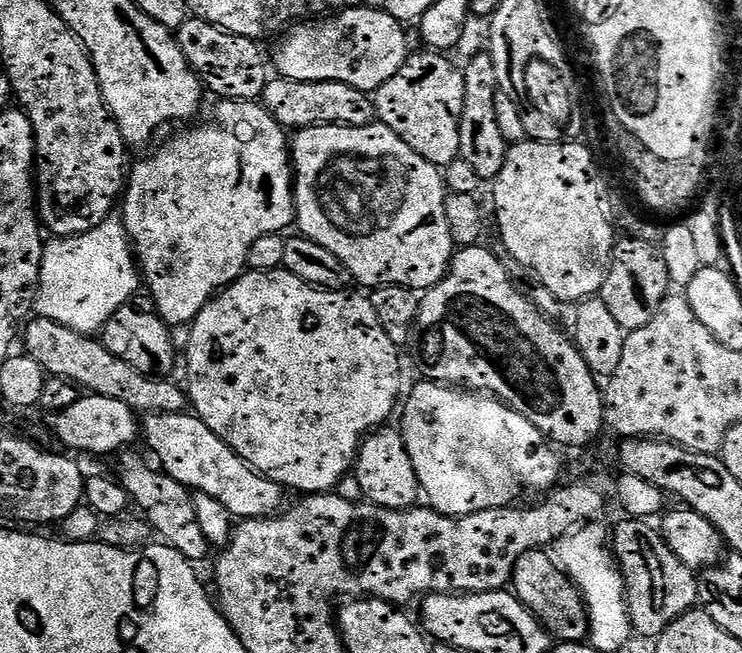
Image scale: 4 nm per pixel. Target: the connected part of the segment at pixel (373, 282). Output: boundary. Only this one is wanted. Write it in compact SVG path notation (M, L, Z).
M379 122L363 124L357 128L349 128L347 124L317 124L314 128L302 128L291 137L290 159L294 169L294 199L296 202L294 224L299 235L306 237L307 240L318 242L318 246L326 246L326 250L330 250L334 258L344 263L346 270L357 285L365 284L365 286L360 286L368 290L382 288L385 284L396 284L400 289L427 290L433 288L439 280L448 275L454 255L454 245L450 226L446 222L446 206L444 205L446 185L441 169L431 164L426 158L422 158L422 154L410 150L410 146L406 146L406 142L402 142L402 138L394 134L394 130L390 130Z

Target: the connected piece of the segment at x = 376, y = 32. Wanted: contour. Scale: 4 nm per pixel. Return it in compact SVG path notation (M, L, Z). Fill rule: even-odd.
M363 6L346 8L315 22L300 22L283 37L274 68L285 80L333 80L372 94L390 82L408 60L410 49L404 28L390 14Z

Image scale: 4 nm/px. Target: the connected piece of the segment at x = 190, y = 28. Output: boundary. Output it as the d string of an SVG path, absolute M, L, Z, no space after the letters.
M189 18L189 20L178 29L178 39L182 54L186 54L188 64L196 75L200 77L200 83L205 89L208 88L216 95L216 98L225 100L250 100L259 101L264 94L264 88L270 79L270 64L264 61L264 52L259 47L257 41L245 36L235 36L232 32L225 32L223 28L217 28L215 24L206 22L199 18Z

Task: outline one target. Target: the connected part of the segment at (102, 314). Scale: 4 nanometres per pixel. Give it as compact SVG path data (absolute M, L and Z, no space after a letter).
M109 218L81 236L52 238L45 243L34 312L75 332L96 334L141 288L142 273L128 231L119 219Z

